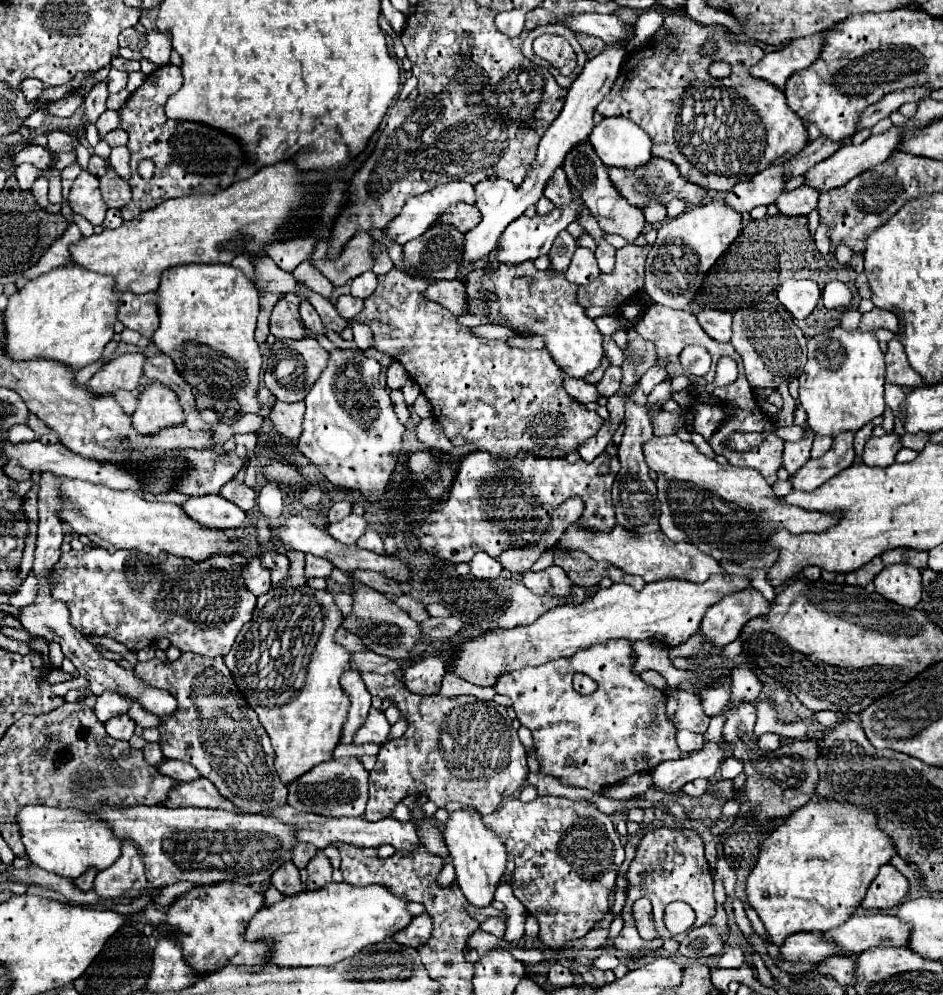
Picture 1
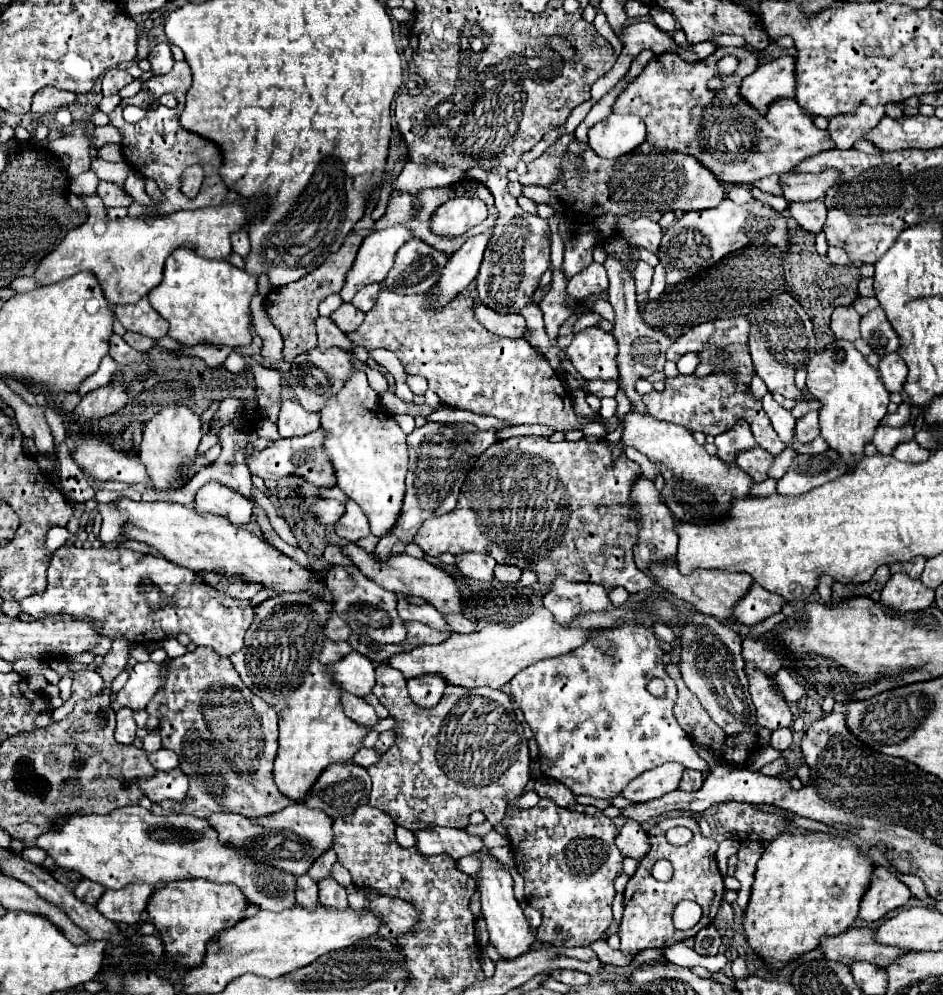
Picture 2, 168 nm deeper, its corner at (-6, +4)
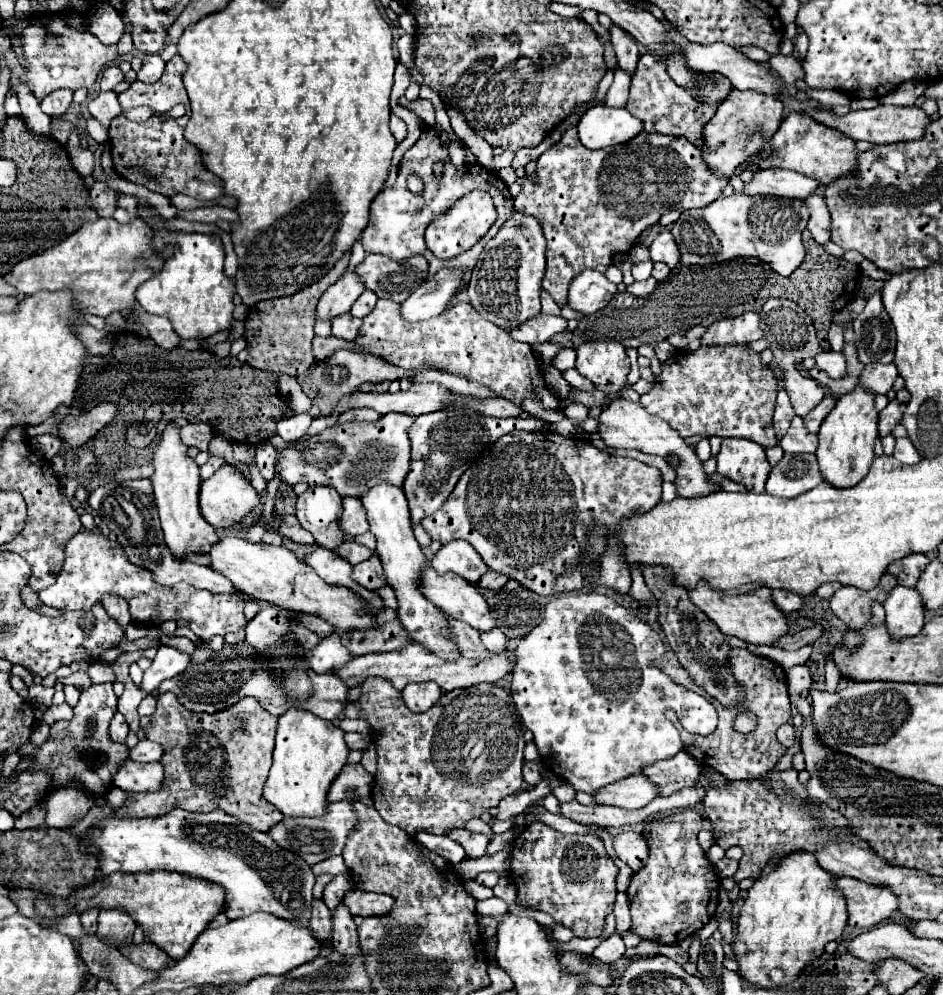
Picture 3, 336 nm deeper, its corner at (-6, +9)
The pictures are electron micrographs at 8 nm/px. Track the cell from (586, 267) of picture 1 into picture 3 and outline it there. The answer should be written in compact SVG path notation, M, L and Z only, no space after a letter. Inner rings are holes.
M582 270L568 290L568 304L584 314L604 308L616 294L616 286L598 270Z

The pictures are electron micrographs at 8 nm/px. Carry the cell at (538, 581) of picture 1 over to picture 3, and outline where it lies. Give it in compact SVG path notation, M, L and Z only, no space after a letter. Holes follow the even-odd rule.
M562 592L546 604L544 614L544 620L524 636L516 648L516 670L510 694L522 722L534 732L534 744L546 768L576 790L596 794L600 788L632 776L644 766L676 756L682 750L682 740L678 728L666 718L668 708L678 714L678 720L688 732L700 736L714 732L718 714L712 702L676 684L654 666L654 662L664 656L664 642L660 634L630 608L624 608L600 592Z

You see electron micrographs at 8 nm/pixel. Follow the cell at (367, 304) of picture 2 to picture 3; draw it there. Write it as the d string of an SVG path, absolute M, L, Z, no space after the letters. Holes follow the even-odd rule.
M364 290L362 294L360 294L360 298L354 302L354 306L352 306L352 314L354 316L358 316L358 318L364 318L366 314L370 314L370 310L374 308L374 304L376 304L376 292L372 292L372 290Z

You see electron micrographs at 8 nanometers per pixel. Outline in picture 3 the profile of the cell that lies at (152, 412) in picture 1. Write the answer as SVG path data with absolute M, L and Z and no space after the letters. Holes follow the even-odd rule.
M168 422L164 432L160 434L160 442L154 446L154 454L150 464L154 466L154 474L150 476L156 508L162 522L164 540L174 556L184 556L188 552L208 552L208 546L218 540L216 530L202 518L198 510L198 464L188 456L188 446L180 438L180 428L174 422Z

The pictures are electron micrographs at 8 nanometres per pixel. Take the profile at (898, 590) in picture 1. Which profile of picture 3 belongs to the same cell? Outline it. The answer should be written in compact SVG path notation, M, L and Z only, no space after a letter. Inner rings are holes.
M896 584L886 600L886 626L894 638L902 636L914 636L924 626L924 602L916 588L908 588L902 584Z

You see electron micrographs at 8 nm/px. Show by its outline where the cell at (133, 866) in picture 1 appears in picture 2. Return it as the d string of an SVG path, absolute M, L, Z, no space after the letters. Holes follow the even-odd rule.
M128 885L118 891L106 891L102 899L98 901L96 909L114 923L126 923L136 925L142 917L142 911L146 909L148 895L152 893L152 885Z

